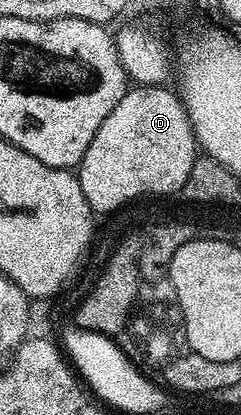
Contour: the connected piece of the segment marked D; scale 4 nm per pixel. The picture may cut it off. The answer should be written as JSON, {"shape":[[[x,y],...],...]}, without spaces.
{"shape":[[[136,85],[128,89],[127,95],[119,101],[117,108],[113,108],[113,112],[105,116],[105,124],[97,128],[93,144],[89,144],[85,156],[77,167],[79,183],[87,191],[88,198],[95,206],[103,209],[117,206],[125,198],[138,196],[138,193],[144,190],[171,190],[181,181],[186,181],[191,174],[197,157],[195,130],[191,126],[182,97],[174,89],[173,91],[167,89],[166,85]]]}

